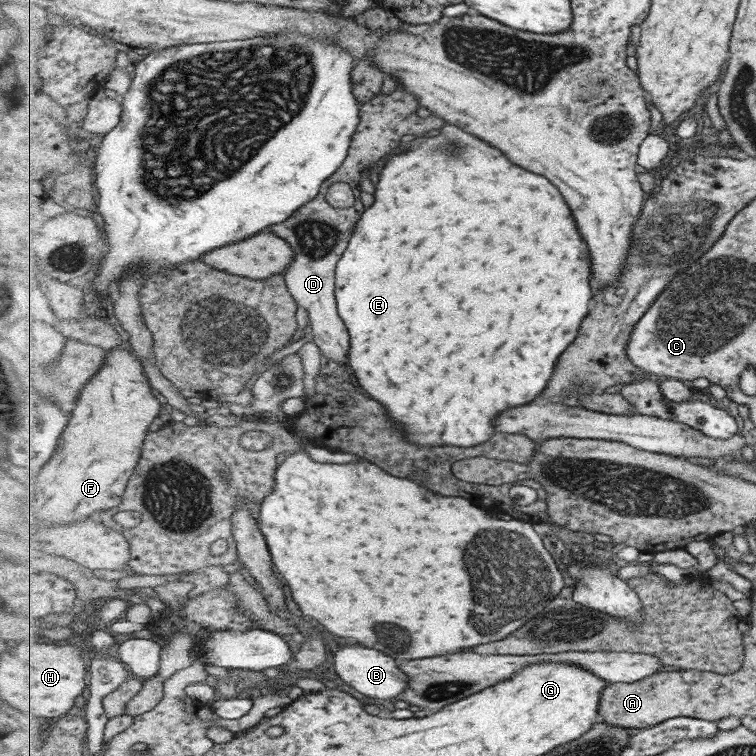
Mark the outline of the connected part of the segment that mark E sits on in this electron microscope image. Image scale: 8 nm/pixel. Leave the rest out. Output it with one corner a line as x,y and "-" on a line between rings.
449,124
445,128
441,127
441,134
439,136
427,136
421,138
421,148
417,150
411,150
411,144
419,144
419,138
415,141
411,141
409,147
406,149
409,154
401,154
401,156
392,155
386,162
385,166
380,171
379,181
375,186
374,200
375,204
366,208
366,212
361,216
358,225
356,226
357,232
352,235
347,251
342,256
342,259
338,262
336,268
337,288
336,296
338,298
339,314
343,317
343,321
347,324
347,330
351,332
351,344
349,359
347,359
347,366
351,368
351,373
356,378
359,378
359,388
364,391
368,396
381,402
381,404
387,404
387,410
389,410
389,416
391,418
397,418
393,420
393,424
399,424
399,430
403,430
403,436
407,436
413,444
419,444
419,446
461,446
463,448
471,448
471,446
481,446
485,444
487,440
491,440
495,432
495,420
499,418
501,412
505,412
507,408
517,408
517,406
525,406
539,397
539,394
547,388
549,380
553,378
553,372
555,372
555,366
561,358
561,354
573,344
573,340
577,338
579,334
579,328
582,328
583,320
587,318
589,314
589,300
593,298
593,288
591,288
591,258
589,258
589,246
587,242
581,238
579,234
579,228
575,224
575,218
571,214
571,208
567,206
563,194
555,188
555,184
551,184
547,178
539,176
539,174
533,174
517,164
513,164
499,148
495,146
489,146
485,140

